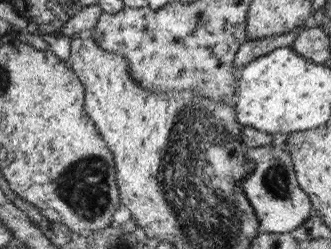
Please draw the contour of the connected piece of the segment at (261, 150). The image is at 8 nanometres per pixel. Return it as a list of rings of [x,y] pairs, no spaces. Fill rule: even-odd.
[[[268,144],[247,148],[246,159],[251,167],[240,185],[258,219],[259,233],[286,233],[307,221],[313,210],[307,195],[298,187],[290,155]]]

